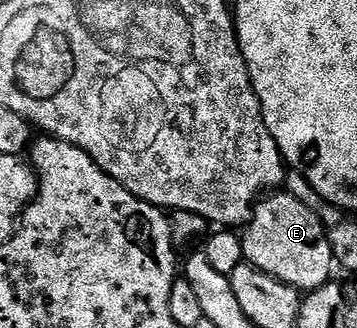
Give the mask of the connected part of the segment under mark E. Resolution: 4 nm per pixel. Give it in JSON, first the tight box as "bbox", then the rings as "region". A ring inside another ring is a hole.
{"bbox":[240,192,336,292],"region":[[[270,192],[259,198],[254,204],[254,212],[250,216],[250,221],[246,223],[240,237],[243,259],[260,272],[267,274],[268,277],[274,277],[276,280],[288,284],[293,290],[309,292],[320,288],[325,282],[329,282],[335,277],[336,263],[328,227],[312,208],[300,203],[295,196],[287,192]]]}

